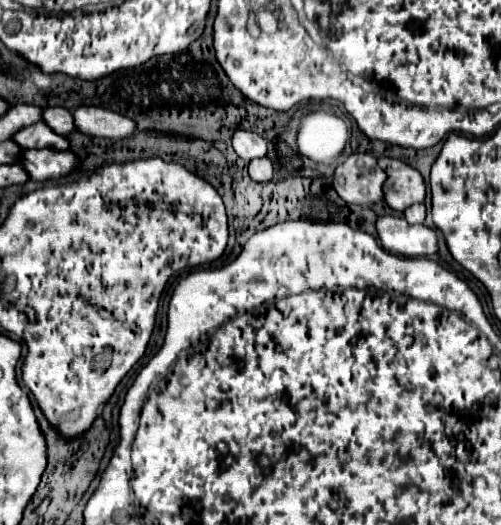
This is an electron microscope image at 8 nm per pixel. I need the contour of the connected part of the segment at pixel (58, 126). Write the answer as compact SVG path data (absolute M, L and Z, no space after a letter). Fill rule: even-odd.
M42 108L42 122L48 124L60 136L66 136L74 130L74 118L66 108Z

